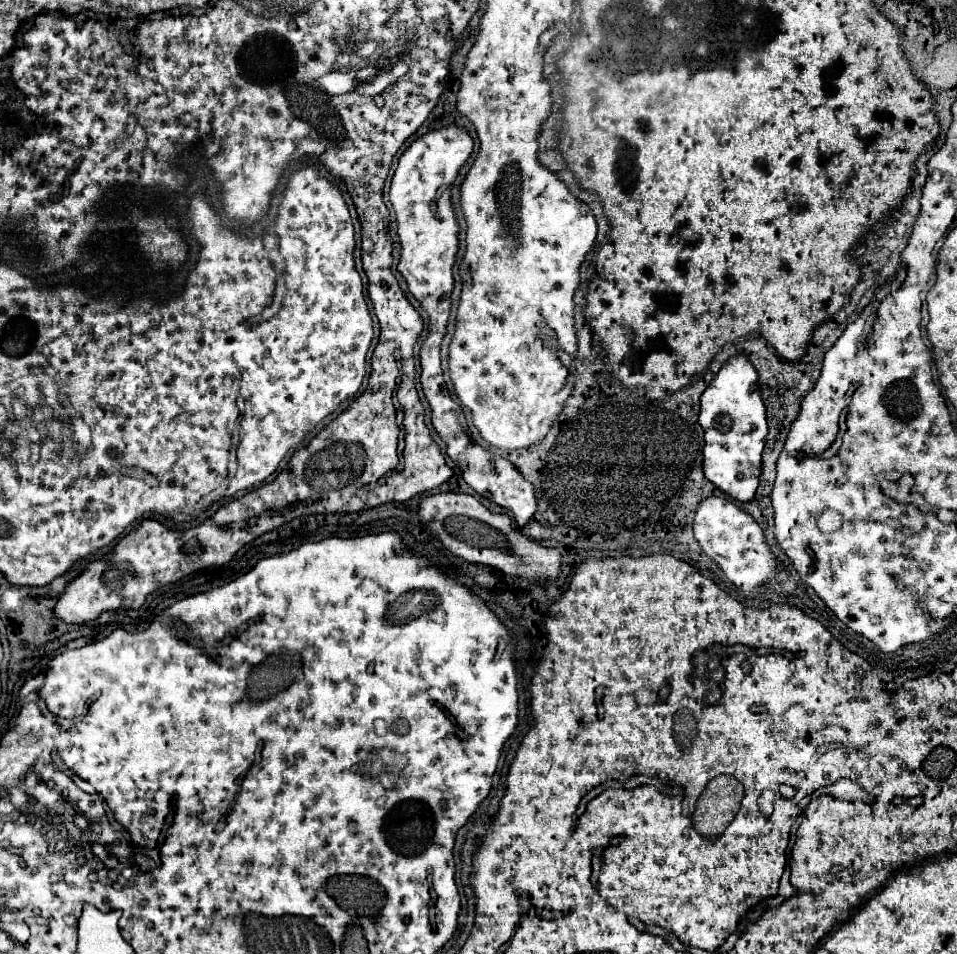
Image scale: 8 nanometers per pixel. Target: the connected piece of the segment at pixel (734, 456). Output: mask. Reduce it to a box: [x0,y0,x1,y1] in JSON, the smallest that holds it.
[700,354,768,502]

